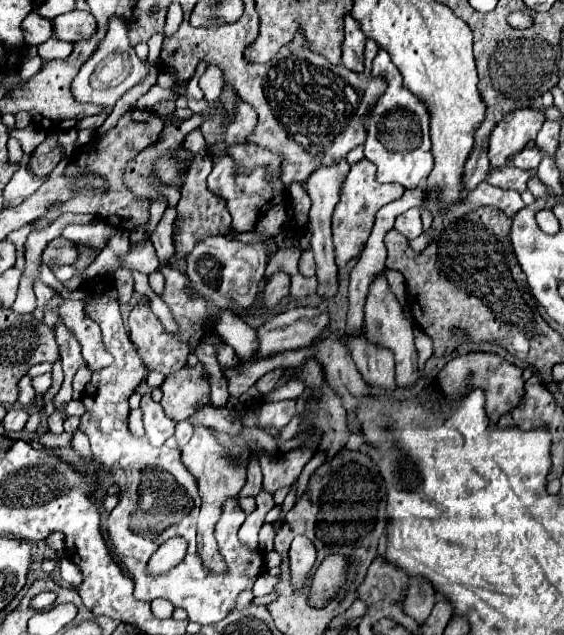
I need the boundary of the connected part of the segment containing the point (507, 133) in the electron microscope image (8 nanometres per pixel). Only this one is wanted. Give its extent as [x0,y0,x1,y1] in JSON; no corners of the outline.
[489,108,545,166]

